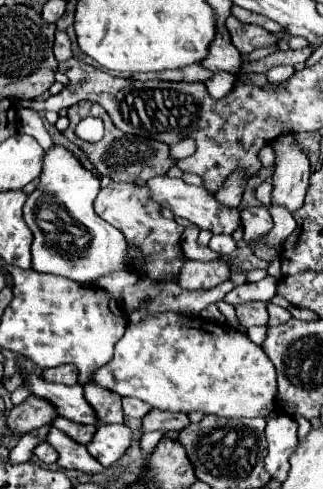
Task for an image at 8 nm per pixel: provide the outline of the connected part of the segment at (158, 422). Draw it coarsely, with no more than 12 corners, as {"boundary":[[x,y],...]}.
{"boundary":[[157,411],[145,415],[143,431],[181,431],[187,413]]}

